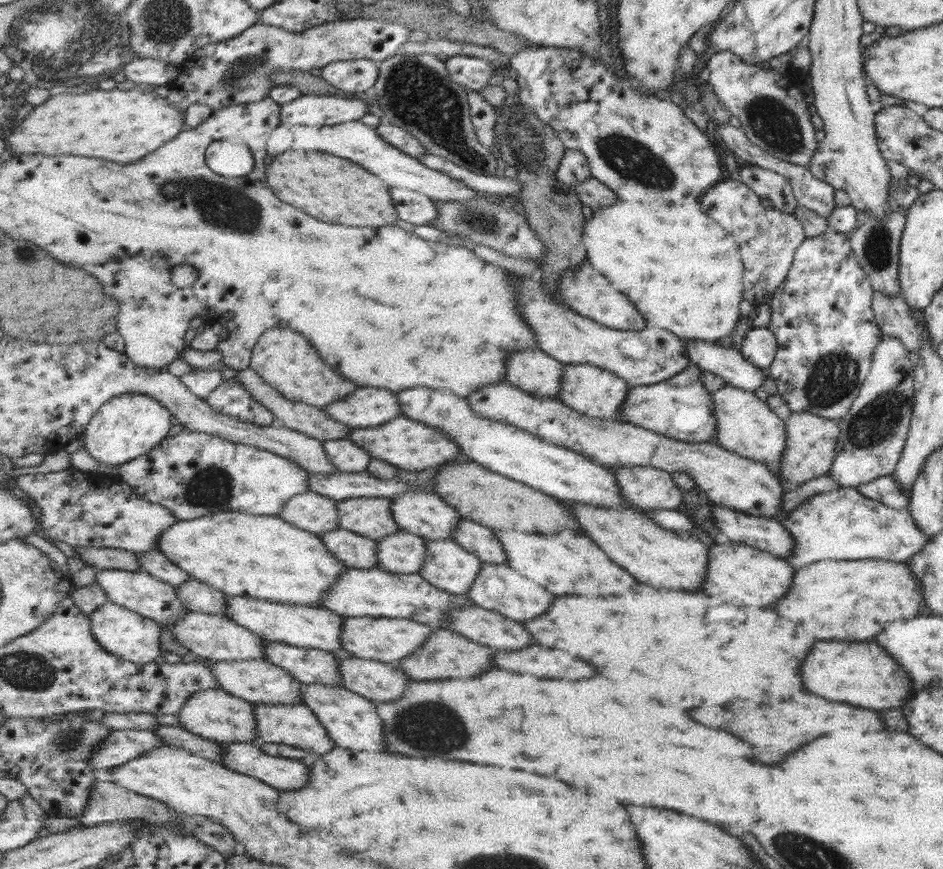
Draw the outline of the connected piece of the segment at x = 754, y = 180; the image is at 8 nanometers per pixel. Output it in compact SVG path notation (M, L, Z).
M740 163L738 171L739 181L749 186L759 198L767 198L767 200L771 200L773 209L793 215L798 204L795 201L795 197L793 197L793 193L791 193L791 186L789 186L784 176L755 165L744 163Z

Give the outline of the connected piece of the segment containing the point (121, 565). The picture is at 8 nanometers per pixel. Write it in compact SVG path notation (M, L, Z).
M77 547L75 550L85 565L93 566L97 570L143 571L139 553L107 547Z

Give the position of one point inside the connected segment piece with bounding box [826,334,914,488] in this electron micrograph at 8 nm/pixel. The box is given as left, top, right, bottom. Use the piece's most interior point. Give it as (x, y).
(872, 432)

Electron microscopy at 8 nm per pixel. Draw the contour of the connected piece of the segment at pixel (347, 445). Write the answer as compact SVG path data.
M349 437L323 441L323 446L339 471L367 471L369 464L374 459L371 452L365 450L365 447L361 447L359 443L355 443Z

